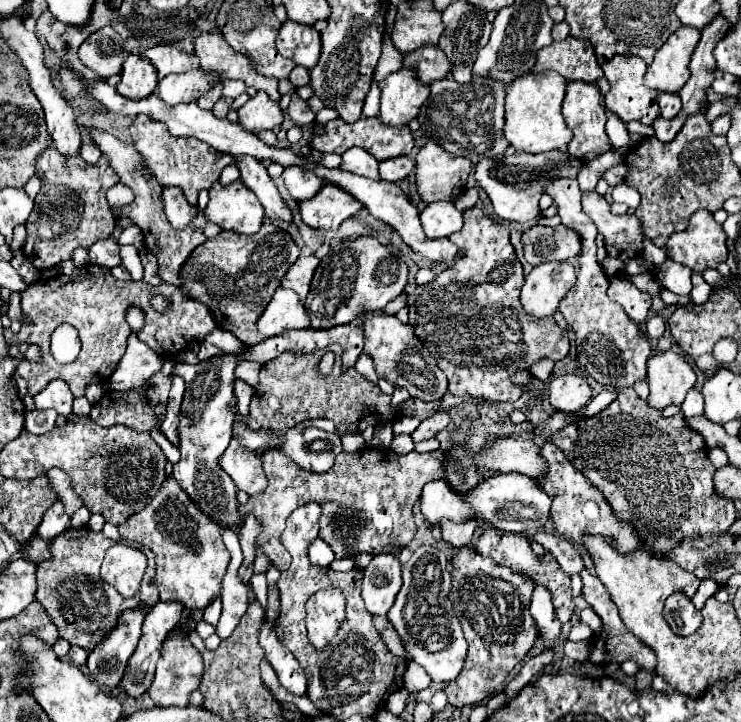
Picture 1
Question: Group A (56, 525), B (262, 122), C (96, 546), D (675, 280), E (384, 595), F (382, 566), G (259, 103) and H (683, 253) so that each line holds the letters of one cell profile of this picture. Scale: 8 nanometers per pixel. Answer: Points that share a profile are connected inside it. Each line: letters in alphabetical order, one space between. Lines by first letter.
A
B G
C
D
E F
H

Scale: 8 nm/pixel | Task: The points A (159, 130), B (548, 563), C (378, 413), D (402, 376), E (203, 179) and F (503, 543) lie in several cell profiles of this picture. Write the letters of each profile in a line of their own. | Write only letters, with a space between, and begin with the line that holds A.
A E
B F
C
D

